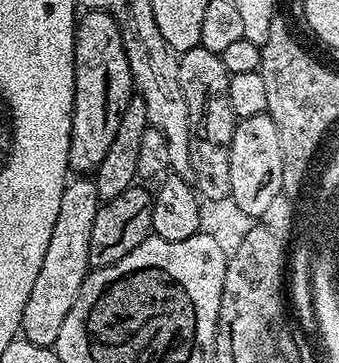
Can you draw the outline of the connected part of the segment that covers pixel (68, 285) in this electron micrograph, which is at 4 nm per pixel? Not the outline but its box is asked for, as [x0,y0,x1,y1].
[20,176,100,347]

